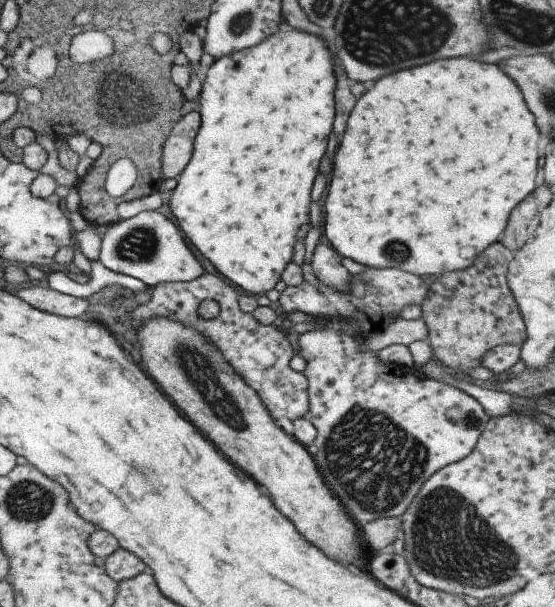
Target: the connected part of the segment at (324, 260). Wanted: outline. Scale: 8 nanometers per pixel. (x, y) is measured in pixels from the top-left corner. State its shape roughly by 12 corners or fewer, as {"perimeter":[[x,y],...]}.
{"perimeter":[[317,243],[311,266],[327,287],[349,291],[353,276],[330,244]]}

